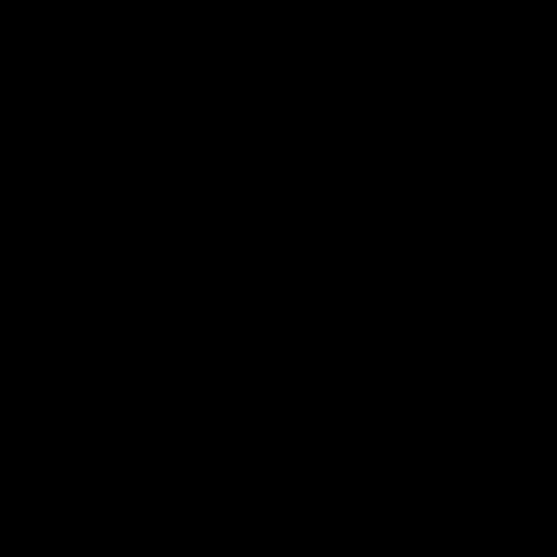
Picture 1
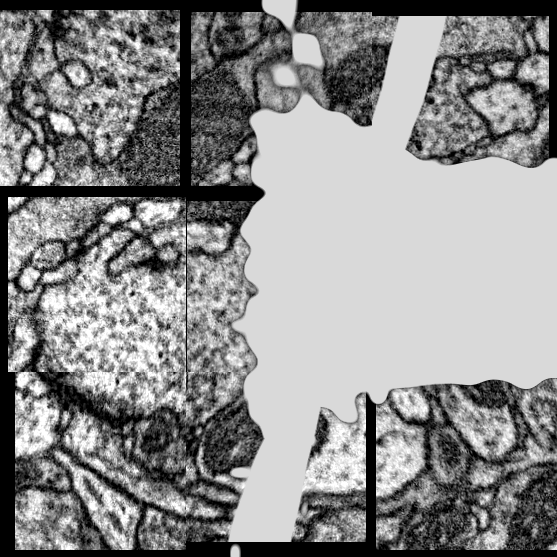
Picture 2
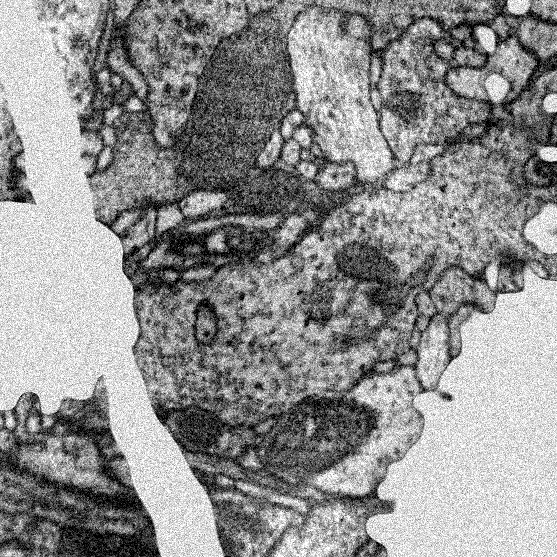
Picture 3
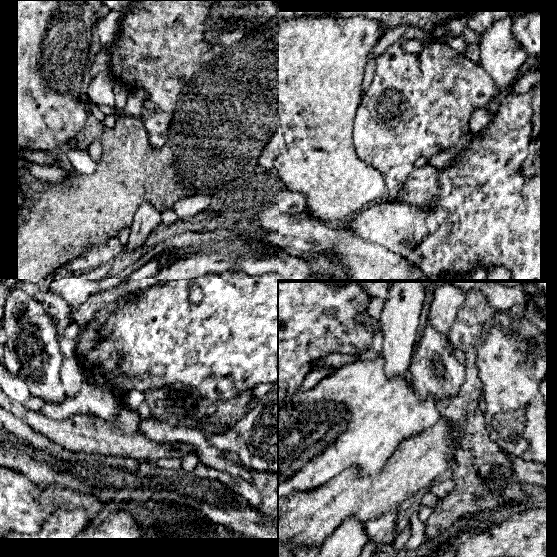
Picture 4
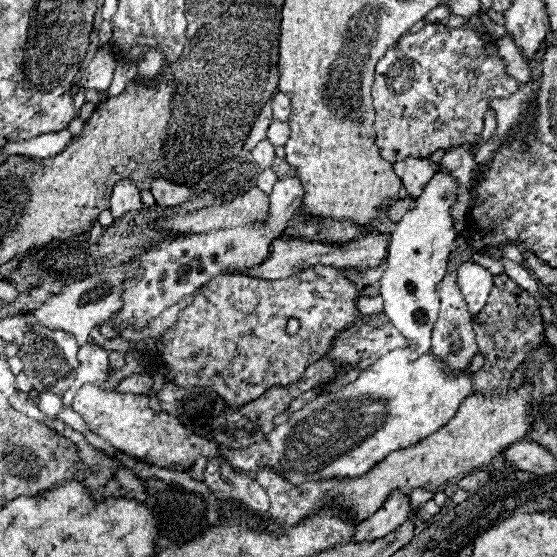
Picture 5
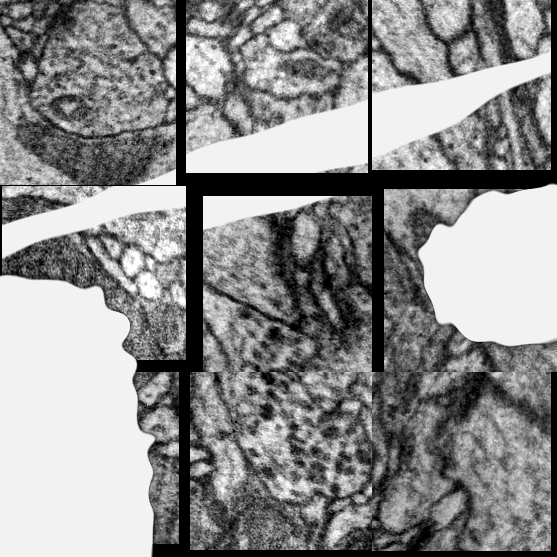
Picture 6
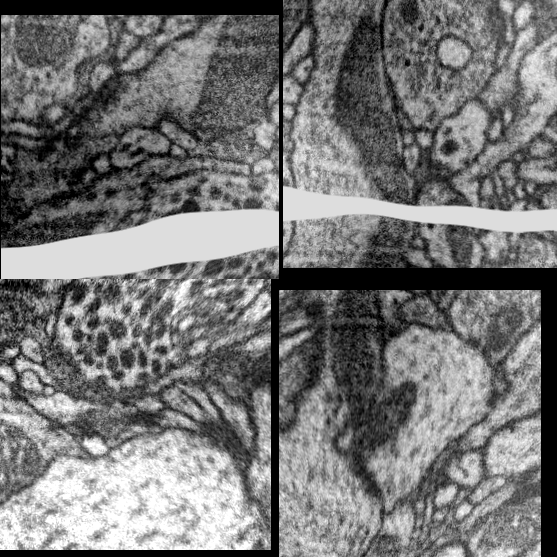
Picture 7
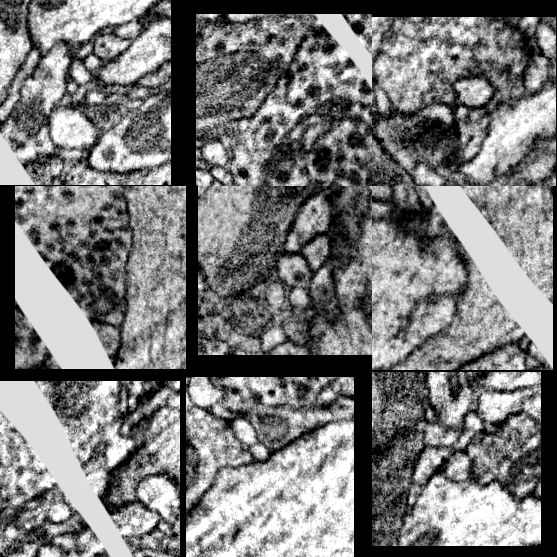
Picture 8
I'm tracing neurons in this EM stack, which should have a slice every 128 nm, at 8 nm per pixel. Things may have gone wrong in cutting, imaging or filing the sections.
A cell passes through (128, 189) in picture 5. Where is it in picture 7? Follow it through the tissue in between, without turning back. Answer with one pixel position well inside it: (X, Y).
(139, 144)

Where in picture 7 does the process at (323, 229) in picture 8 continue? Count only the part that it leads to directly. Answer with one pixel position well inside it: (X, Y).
(300, 48)

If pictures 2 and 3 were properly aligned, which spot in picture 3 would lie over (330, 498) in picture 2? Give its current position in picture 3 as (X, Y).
(338, 503)

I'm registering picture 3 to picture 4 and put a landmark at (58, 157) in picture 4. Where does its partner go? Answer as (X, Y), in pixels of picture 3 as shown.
(8, 158)

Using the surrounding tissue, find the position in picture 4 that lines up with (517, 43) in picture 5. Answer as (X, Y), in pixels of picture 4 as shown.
(502, 49)

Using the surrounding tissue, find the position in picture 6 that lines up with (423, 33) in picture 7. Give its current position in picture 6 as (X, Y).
(80, 92)

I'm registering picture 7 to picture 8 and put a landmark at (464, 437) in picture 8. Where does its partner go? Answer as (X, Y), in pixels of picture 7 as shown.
(470, 255)

